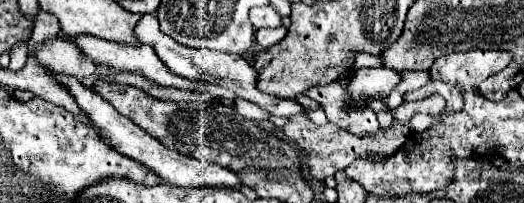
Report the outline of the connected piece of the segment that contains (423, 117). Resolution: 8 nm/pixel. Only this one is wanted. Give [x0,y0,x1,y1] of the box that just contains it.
[409,114,438,134]

